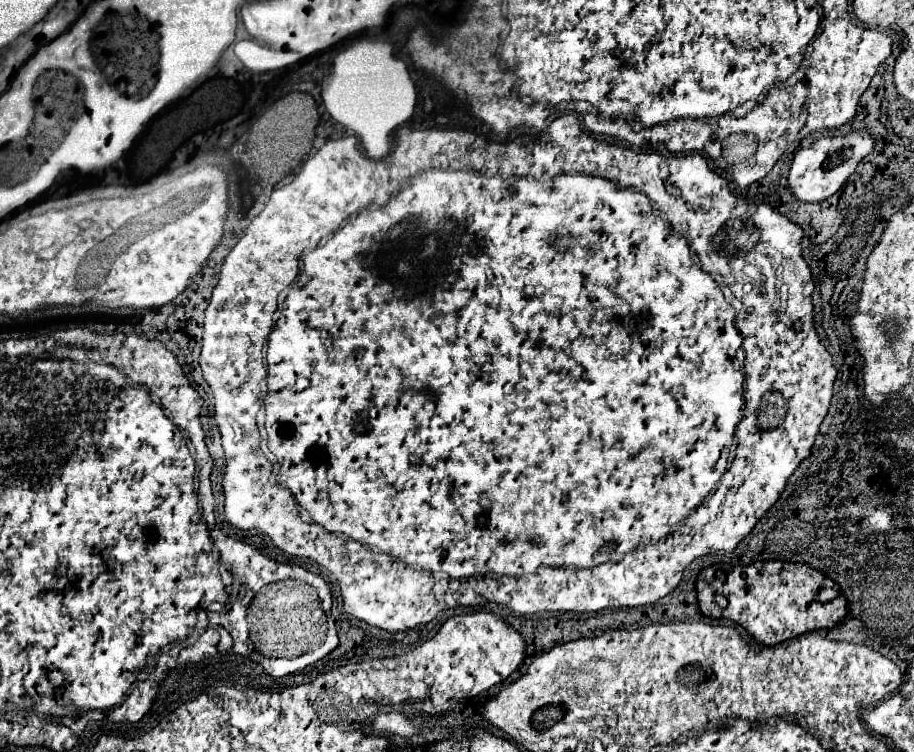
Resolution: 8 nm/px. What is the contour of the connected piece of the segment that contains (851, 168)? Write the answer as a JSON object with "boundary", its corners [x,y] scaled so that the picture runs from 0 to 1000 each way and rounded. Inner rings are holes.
{"boundary":[[[935,176],[916,184],[903,181],[885,197],[876,197],[868,210],[863,237],[861,237],[865,258],[876,269],[887,269],[887,271],[909,263],[925,245],[925,239],[935,229],[940,213],[946,210],[953,199],[955,199],[955,184],[949,176]]]}

